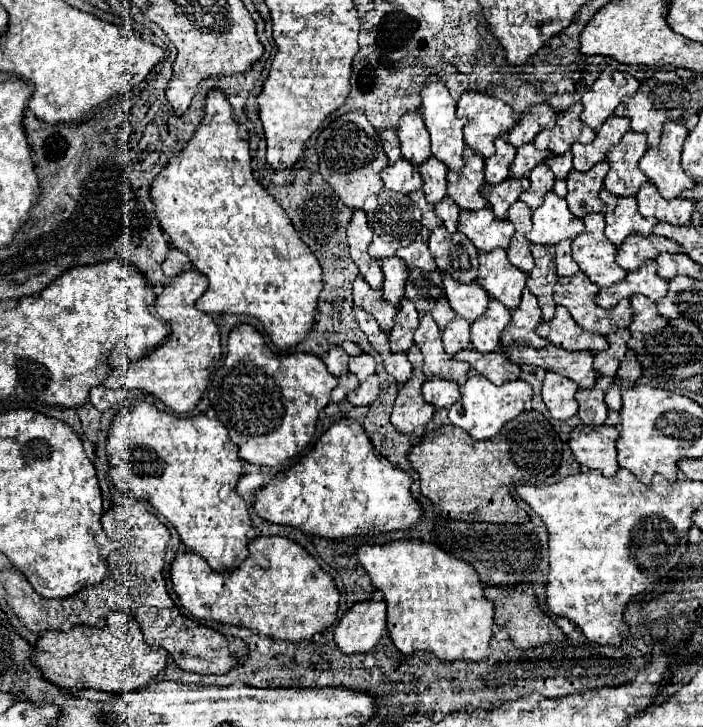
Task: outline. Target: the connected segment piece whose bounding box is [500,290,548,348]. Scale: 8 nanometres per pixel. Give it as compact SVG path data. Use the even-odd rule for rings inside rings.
M526 290L526 292L522 294L520 306L512 312L510 324L508 324L508 326L504 328L504 332L502 332L500 344L502 344L502 346L526 344L526 346L534 346L534 348L546 346L548 342L534 332L538 324L540 324L538 300Z

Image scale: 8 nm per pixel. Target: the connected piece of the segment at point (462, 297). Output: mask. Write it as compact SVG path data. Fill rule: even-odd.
M442 274L442 276L444 276L442 282L446 288L446 298L450 300L452 310L466 322L478 320L486 312L486 308L490 304L490 296L476 282L460 284L446 274Z

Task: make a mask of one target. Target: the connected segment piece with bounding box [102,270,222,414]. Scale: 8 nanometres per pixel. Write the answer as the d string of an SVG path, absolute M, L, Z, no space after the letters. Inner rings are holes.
M198 270L184 272L176 276L170 284L166 284L162 296L156 298L156 312L162 314L162 318L170 326L168 340L138 364L132 364L128 360L124 345L118 342L110 356L110 374L102 382L102 386L110 389L144 390L162 400L168 408L172 408L178 414L192 412L208 386L212 366L222 358L220 330L216 322L206 312L200 312L194 306L196 300L206 292L206 288L208 278L202 276L202 272Z

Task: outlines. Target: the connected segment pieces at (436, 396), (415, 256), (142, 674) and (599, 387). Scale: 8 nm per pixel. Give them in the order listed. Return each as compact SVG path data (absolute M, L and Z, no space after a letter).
M426 380L422 386L422 396L436 408L448 408L460 400L460 388L450 380Z
M422 228L418 238L410 246L400 248L396 252L396 256L402 258L408 268L420 268L420 270L426 270L426 272L436 270L434 258L430 256L430 250L428 250L428 230L426 228Z
M112 612L112 614L108 614L108 620L106 620L104 628L74 626L68 632L60 632L60 630L44 632L40 636L40 640L36 642L30 658L34 658L34 664L38 664L44 678L50 680L52 684L60 686L60 688L66 688L66 690L94 688L94 690L102 690L102 692L130 692L130 690L142 688L150 680L156 680L164 672L168 652L150 648L142 638L138 622L130 614Z
M598 378L596 380L596 386L590 388L590 390L578 390L576 392L576 400L580 404L580 410L578 410L578 416L584 424L588 426L602 426L606 416L608 416L608 406L604 402L604 394L608 390L608 386L612 384L612 378Z

